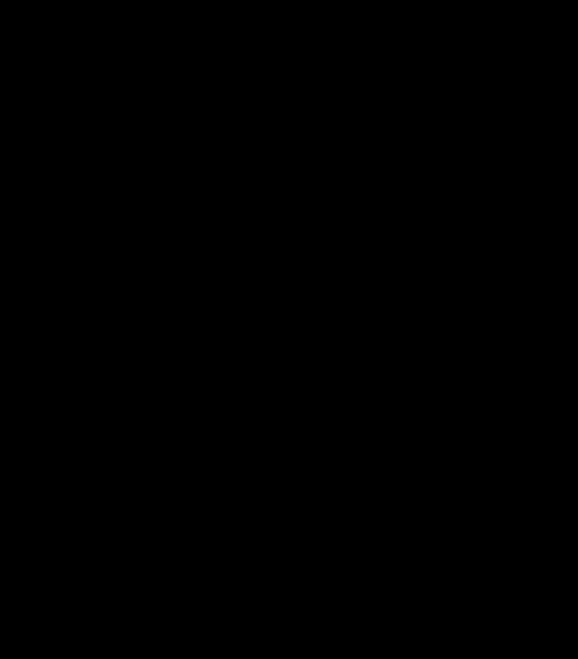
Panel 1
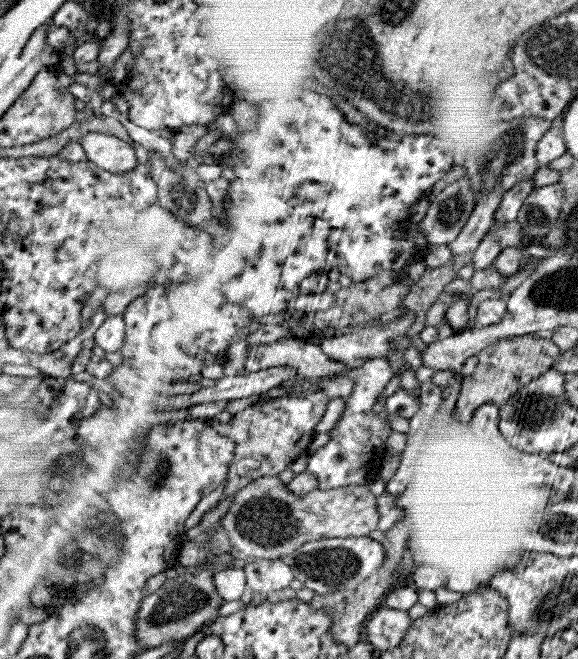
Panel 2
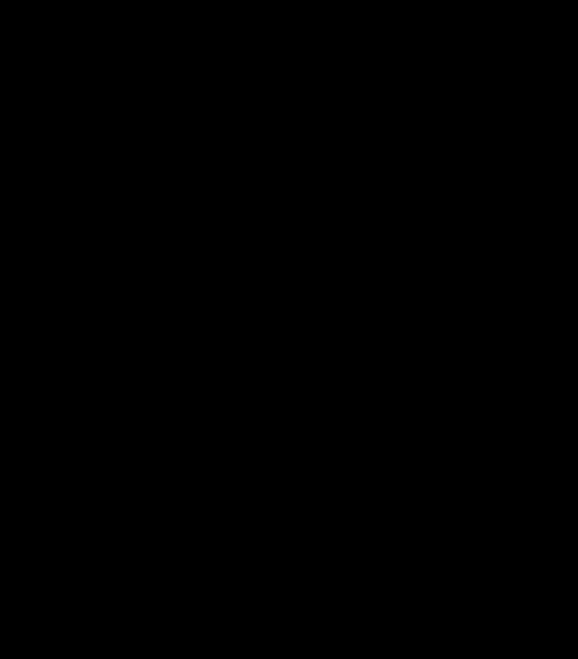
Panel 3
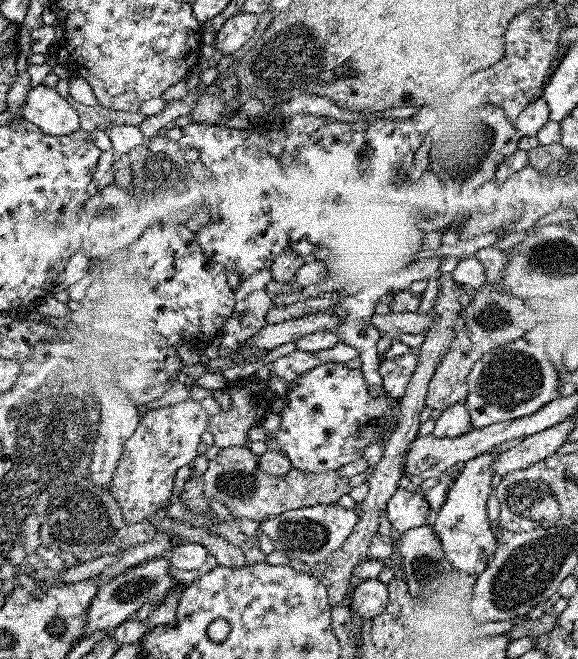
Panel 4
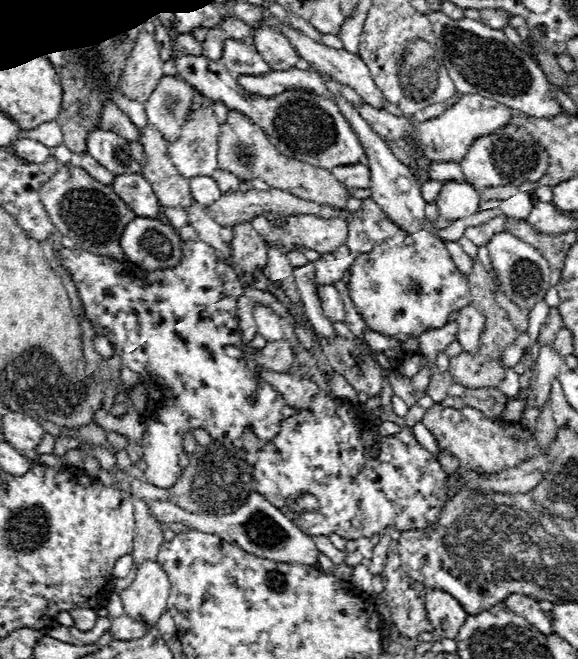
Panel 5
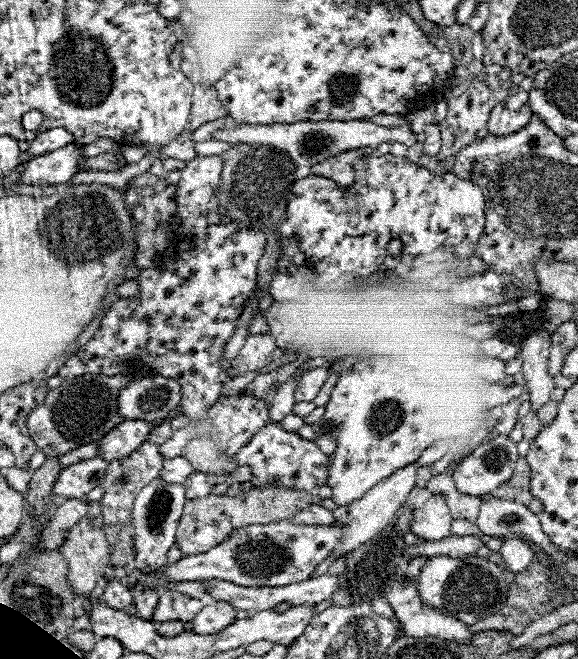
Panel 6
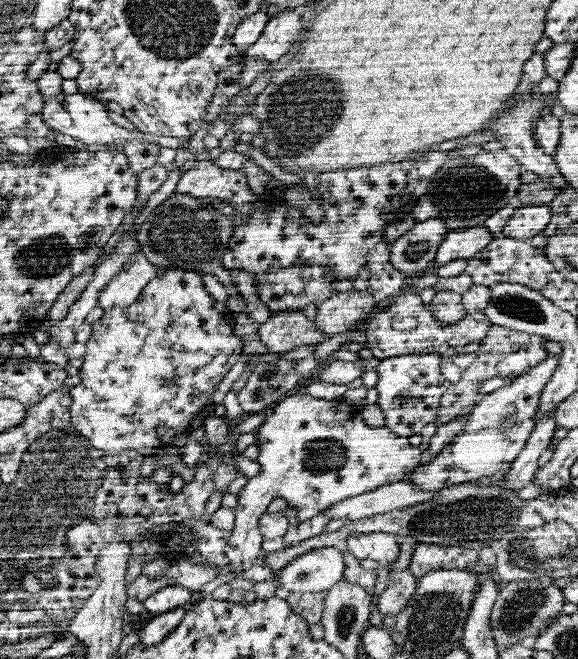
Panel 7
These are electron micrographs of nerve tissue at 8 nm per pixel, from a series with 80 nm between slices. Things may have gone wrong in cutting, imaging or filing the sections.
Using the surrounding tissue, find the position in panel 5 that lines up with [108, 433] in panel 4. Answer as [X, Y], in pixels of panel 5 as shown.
[472, 490]

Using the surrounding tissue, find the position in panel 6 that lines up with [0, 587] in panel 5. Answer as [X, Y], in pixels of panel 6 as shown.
[73, 16]

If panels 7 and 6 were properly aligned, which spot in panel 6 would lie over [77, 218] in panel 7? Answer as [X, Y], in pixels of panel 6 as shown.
[302, 84]

